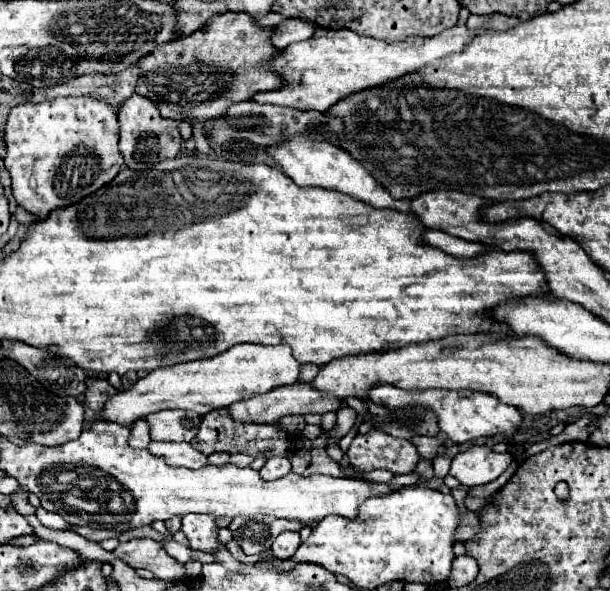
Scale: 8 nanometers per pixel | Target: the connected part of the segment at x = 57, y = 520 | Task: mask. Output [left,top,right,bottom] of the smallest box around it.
[36,508,68,530]

